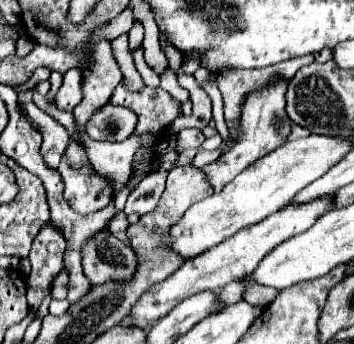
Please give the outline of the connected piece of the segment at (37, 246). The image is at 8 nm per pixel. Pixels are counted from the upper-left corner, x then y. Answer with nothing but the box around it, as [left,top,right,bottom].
[27,224,63,310]

